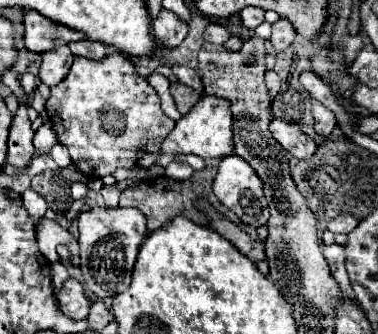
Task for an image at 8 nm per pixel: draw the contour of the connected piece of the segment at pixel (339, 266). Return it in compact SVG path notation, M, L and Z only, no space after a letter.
M331 244L331 246L323 246L323 256L331 266L333 278L337 280L341 292L353 300L353 290L349 288L349 278L347 278L347 270L345 270L345 254L343 254L343 246L339 244Z

